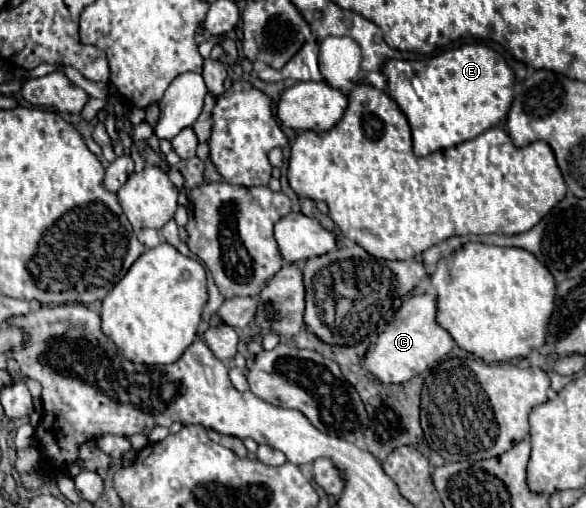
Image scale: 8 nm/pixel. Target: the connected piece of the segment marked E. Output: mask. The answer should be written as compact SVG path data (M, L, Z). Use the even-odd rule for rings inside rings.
M478 43L462 45L428 61L418 61L416 69L410 61L392 59L386 61L384 71L388 75L386 93L398 103L410 123L416 155L458 145L500 125L514 99L514 71L500 53Z

